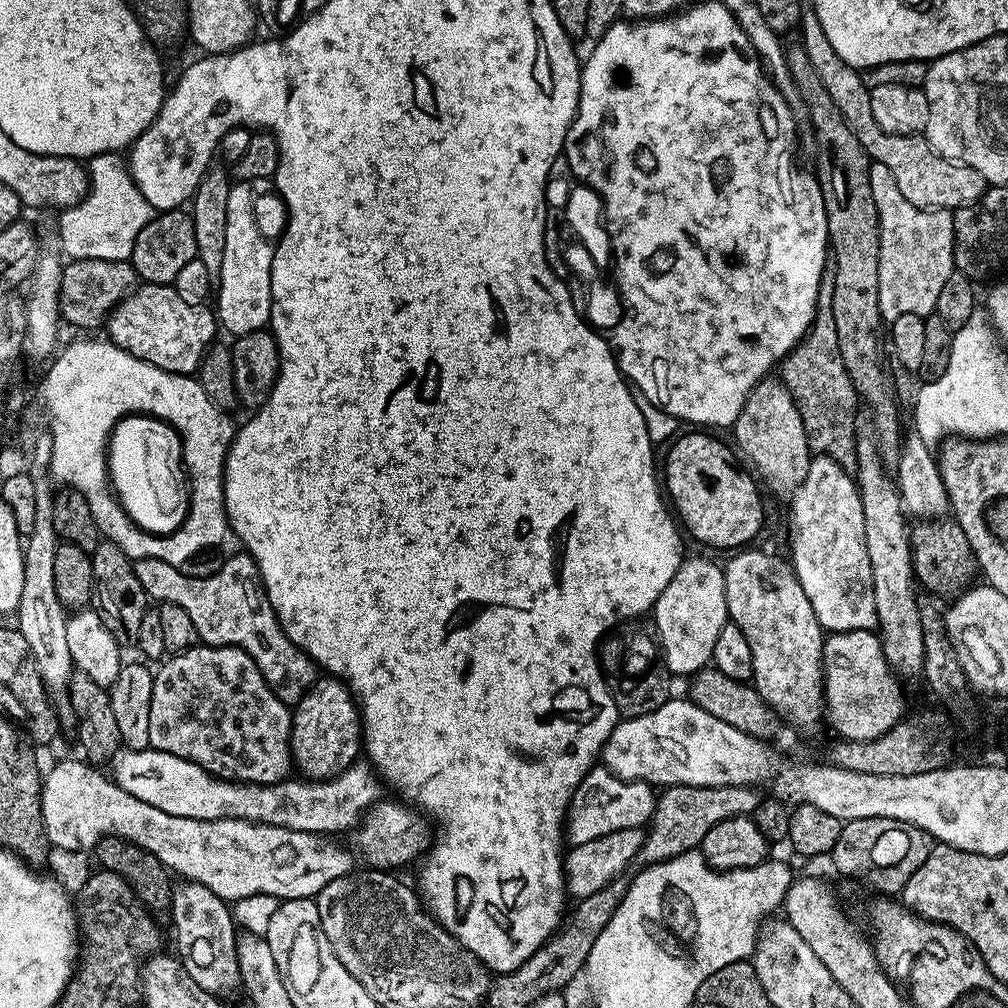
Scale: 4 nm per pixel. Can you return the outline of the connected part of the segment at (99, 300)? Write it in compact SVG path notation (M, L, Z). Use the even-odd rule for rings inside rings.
M74 260L63 265L60 290L60 319L76 328L96 328L107 321L120 301L137 287L138 277L127 260Z

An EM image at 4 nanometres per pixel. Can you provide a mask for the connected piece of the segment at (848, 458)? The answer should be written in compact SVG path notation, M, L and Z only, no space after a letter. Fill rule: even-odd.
M831 314L817 315L803 340L784 357L778 376L786 390L790 390L798 406L798 414L802 414L809 449L813 453L829 456L846 469L855 469L858 393L842 362L842 354L838 350L838 330L834 330Z

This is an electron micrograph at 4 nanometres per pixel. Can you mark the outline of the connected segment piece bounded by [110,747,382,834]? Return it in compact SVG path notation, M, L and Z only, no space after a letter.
M150 747L117 751L110 767L112 779L126 790L126 794L134 794L141 802L166 810L166 814L199 820L249 820L255 824L282 826L291 832L351 833L360 823L362 814L382 796L382 781L367 762L352 764L328 780L289 778L279 780L277 784L237 784L234 780L219 780L186 758Z

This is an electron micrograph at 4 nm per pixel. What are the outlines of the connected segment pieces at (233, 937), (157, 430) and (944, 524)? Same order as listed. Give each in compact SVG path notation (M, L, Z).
M180 882L172 888L170 915L172 932L176 935L175 955L191 978L202 989L219 998L227 998L235 988L241 987L238 968L238 925L229 901L218 898L214 890L191 882Z
M140 408L140 414L134 414L134 410L124 410L120 416L126 420L126 424L118 428L114 438L112 466L104 464L106 490L110 492L112 500L118 496L126 500L130 510L126 510L124 518L136 532L152 540L166 540L168 534L177 528L178 518L182 518L188 510L186 472L182 472L186 456L176 446L172 420L144 408Z
M933 518L913 523L910 528L910 539L915 579L919 583L921 580L930 591L937 592L940 596L948 596L947 598L955 598L977 579L976 556L972 552L970 542L966 542L966 534L962 534L955 519Z

